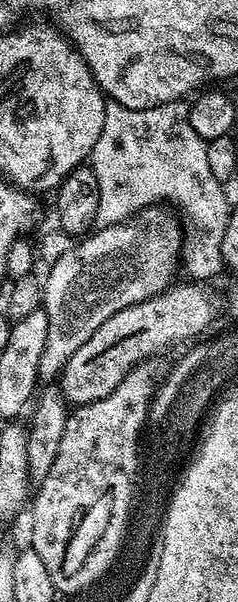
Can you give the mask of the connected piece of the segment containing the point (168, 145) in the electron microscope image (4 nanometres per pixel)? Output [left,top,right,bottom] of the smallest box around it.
[91,100,207,226]

